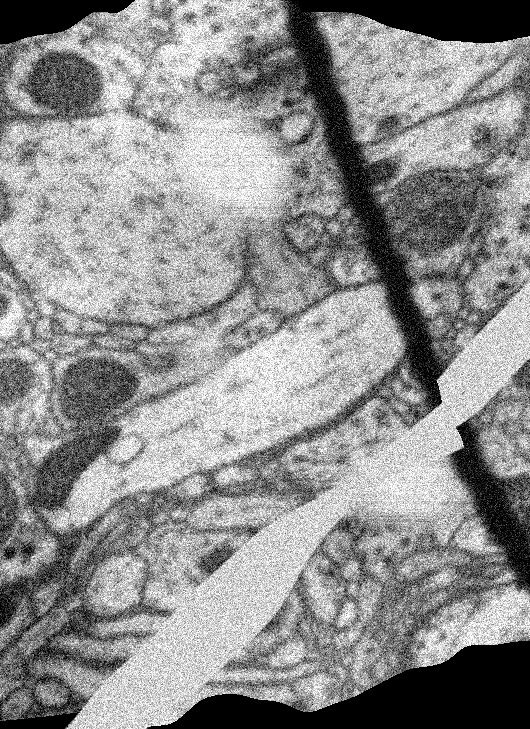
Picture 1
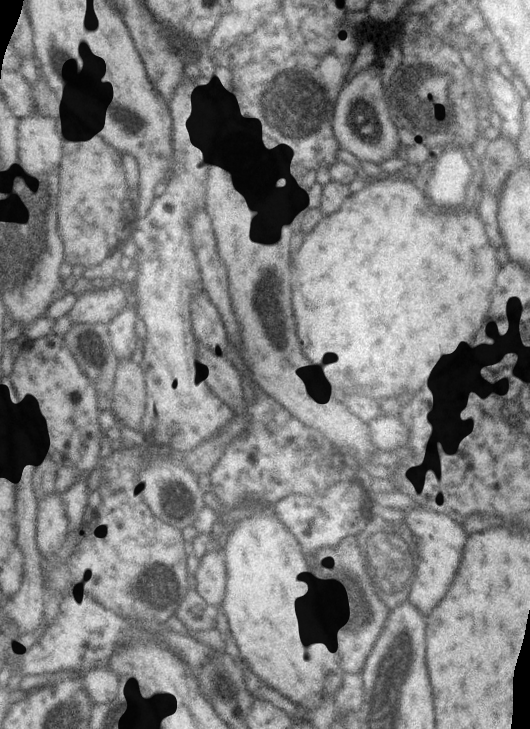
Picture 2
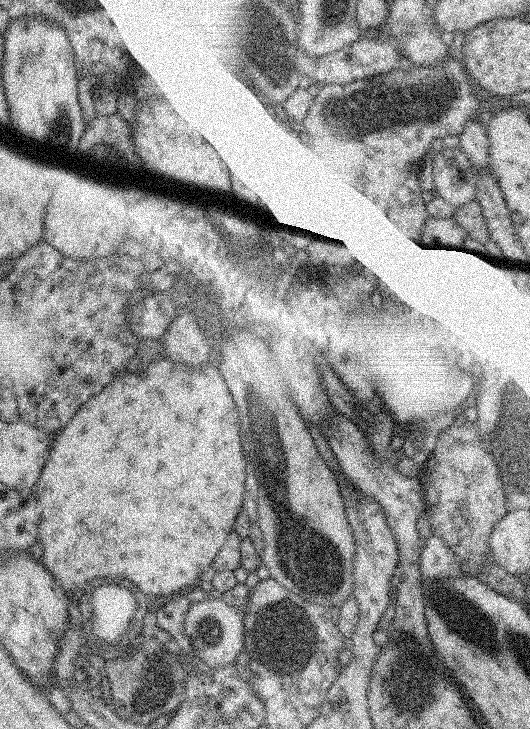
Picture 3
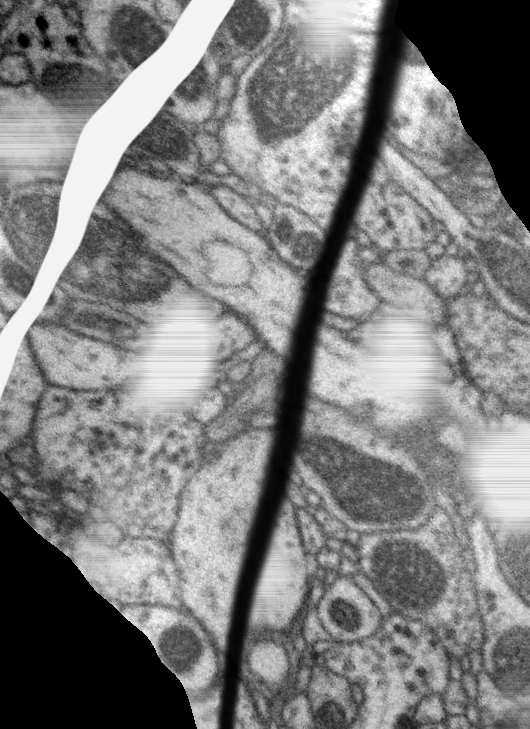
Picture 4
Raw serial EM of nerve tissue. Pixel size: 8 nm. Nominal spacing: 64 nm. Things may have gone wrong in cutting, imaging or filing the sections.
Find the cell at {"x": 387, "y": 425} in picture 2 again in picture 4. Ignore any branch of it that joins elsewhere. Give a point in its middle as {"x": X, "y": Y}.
{"x": 204, "y": 402}

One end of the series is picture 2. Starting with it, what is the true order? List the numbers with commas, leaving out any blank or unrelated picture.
2, 3, 4, 1

